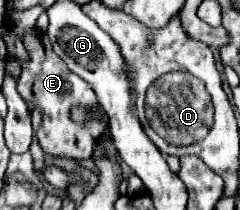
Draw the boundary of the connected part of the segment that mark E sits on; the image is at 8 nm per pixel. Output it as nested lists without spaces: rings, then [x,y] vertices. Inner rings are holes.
[[[34,29],[32,33],[24,35],[22,41],[30,53],[30,61],[28,63],[22,61],[22,75],[18,79],[18,93],[24,97],[24,101],[28,103],[30,109],[32,109],[32,105],[42,105],[44,121],[42,121],[40,131],[36,133],[42,151],[50,157],[68,157],[68,159],[76,159],[76,161],[90,158],[96,139],[102,135],[106,125],[98,117],[88,117],[86,125],[76,125],[76,123],[72,123],[70,113],[72,105],[96,103],[96,97],[92,95],[92,87],[84,79],[74,75],[64,65],[64,61],[60,61],[60,57],[56,57],[46,35],[42,35]]]

